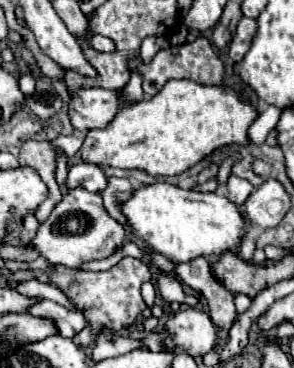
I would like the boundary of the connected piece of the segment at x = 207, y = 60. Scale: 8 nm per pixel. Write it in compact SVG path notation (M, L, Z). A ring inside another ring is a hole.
M202 35L196 37L192 43L160 49L160 53L156 53L150 63L144 63L140 57L132 57L132 61L128 61L128 67L132 73L136 71L142 75L142 87L144 87L146 97L156 95L164 87L164 83L170 79L192 79L192 81L198 81L204 85L220 85L224 79L224 73L226 73L224 63L212 49L210 39L206 39Z

